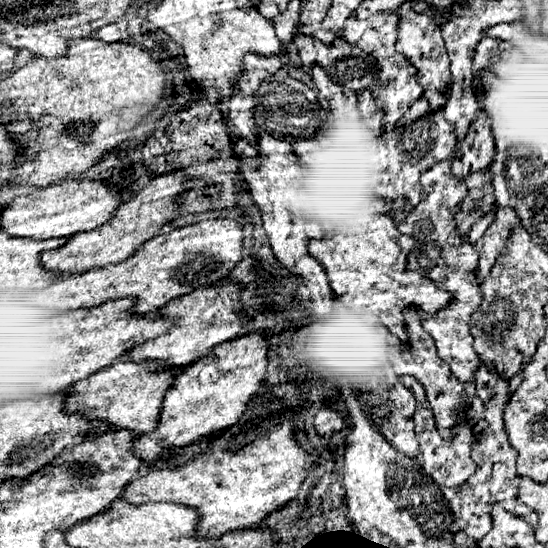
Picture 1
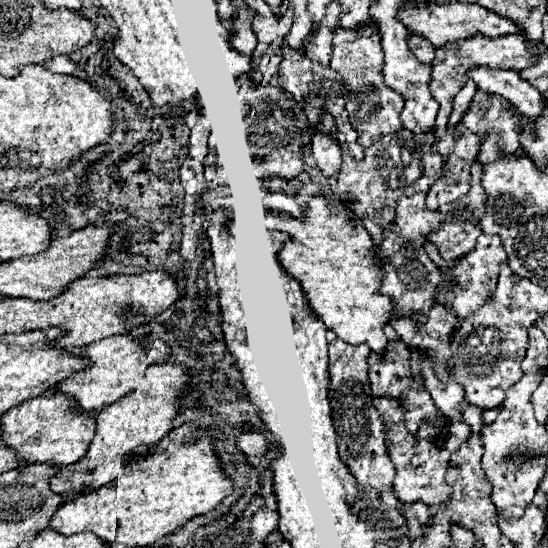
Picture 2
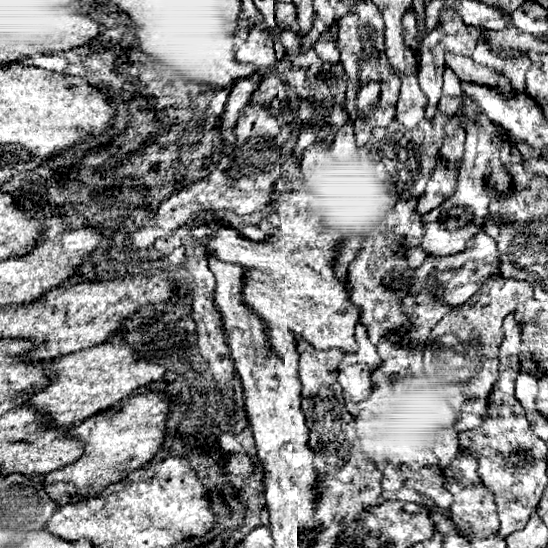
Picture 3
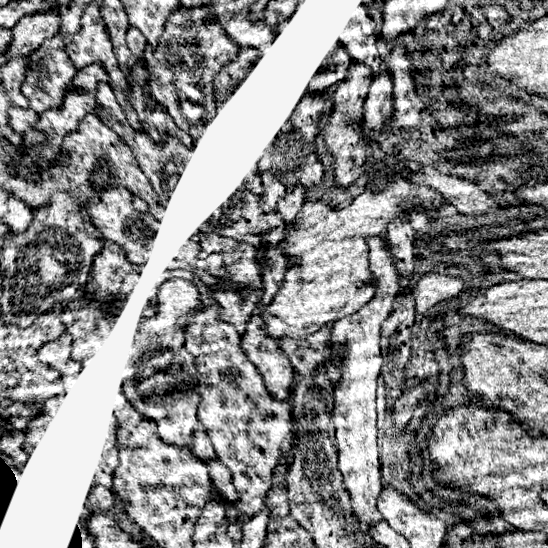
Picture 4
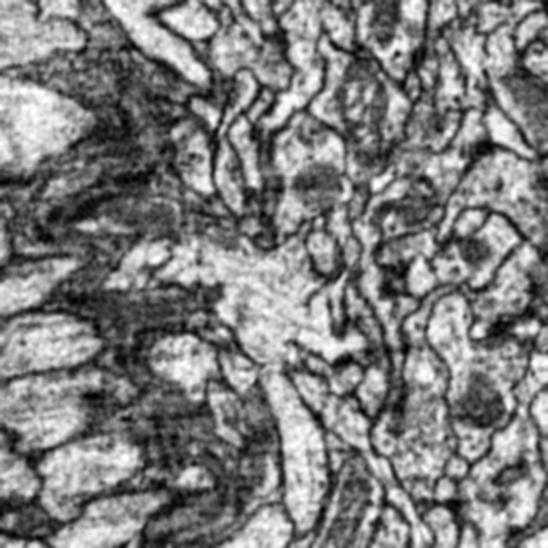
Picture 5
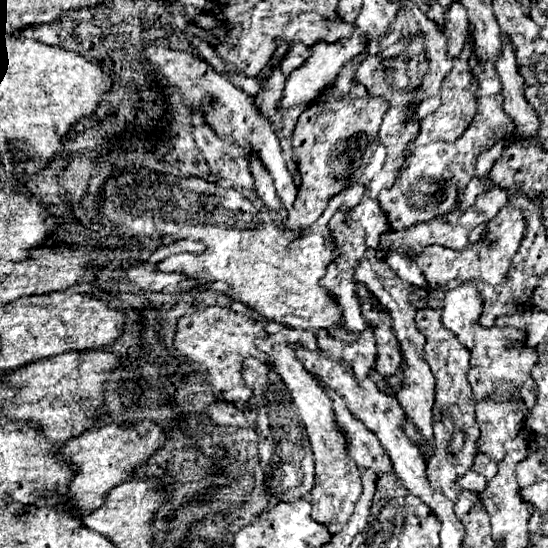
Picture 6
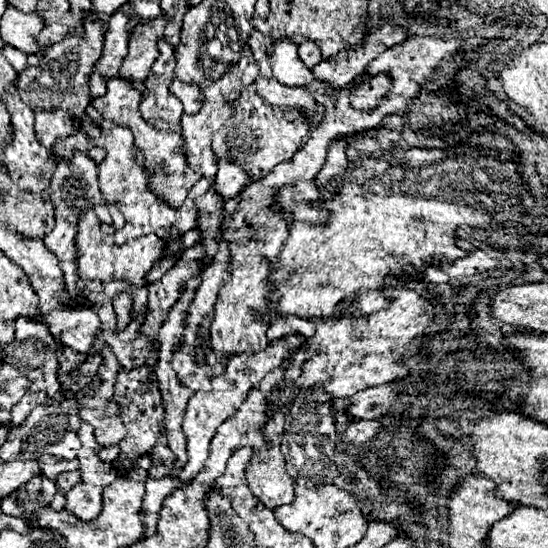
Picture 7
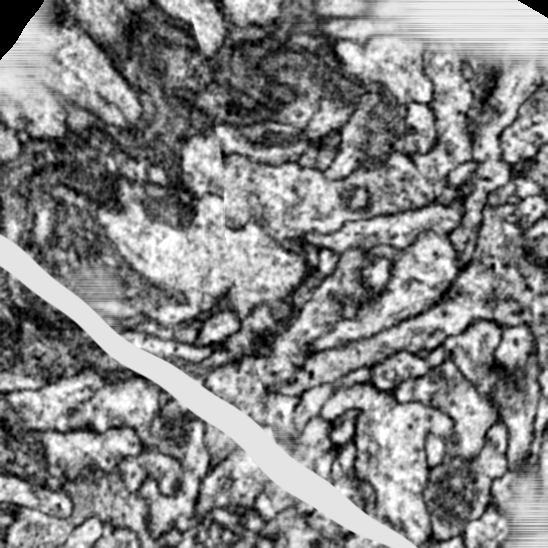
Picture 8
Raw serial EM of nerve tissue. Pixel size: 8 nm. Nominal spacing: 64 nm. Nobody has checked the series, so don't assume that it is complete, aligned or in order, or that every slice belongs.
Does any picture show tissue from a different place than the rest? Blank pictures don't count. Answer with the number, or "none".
none

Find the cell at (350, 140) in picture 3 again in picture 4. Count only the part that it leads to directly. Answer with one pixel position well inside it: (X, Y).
(273, 192)

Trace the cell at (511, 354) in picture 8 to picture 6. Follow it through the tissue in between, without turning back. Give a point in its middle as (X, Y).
(535, 324)

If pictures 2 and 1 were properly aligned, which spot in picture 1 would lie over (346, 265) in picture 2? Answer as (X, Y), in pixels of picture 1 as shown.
(362, 251)

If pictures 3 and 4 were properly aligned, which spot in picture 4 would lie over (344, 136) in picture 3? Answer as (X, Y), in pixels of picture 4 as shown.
(267, 175)

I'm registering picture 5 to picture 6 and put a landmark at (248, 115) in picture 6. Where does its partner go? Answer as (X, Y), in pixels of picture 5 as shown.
(215, 142)

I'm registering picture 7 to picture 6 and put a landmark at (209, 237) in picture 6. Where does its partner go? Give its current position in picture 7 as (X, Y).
(402, 207)

